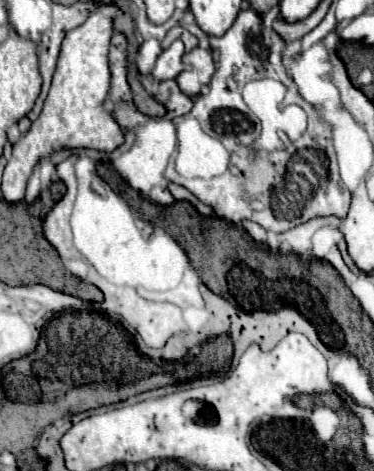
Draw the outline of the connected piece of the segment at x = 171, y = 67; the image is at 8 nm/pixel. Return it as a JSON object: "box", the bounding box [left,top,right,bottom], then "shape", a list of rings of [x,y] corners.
{"box":[153,41,183,81],"shape":[[[173,41],[157,59],[155,69],[153,69],[153,77],[157,81],[165,81],[165,79],[175,79],[181,71],[183,71],[183,43],[181,41]]]}

